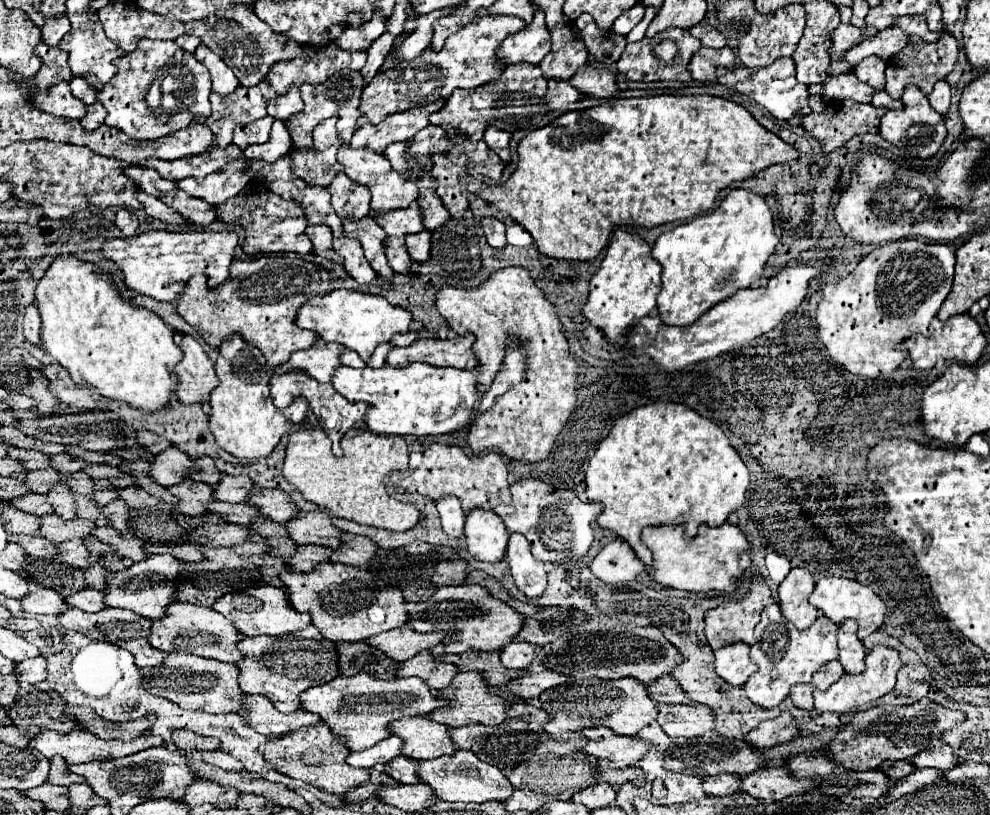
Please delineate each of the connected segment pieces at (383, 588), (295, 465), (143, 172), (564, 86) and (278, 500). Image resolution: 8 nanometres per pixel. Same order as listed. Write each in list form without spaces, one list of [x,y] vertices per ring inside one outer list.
[[[329,562],[313,572],[283,572],[281,578],[291,606],[295,606],[295,610],[307,610],[323,638],[331,642],[367,640],[375,634],[401,628],[409,622],[403,590],[383,582],[369,570]]]
[[[301,426],[289,434],[283,474],[303,492],[307,500],[327,508],[333,516],[397,532],[413,528],[419,520],[419,510],[413,504],[393,500],[383,484],[383,478],[389,472],[405,470],[409,466],[405,438],[381,436],[371,430],[351,428],[341,440],[341,448],[343,456],[337,458],[331,450],[325,450],[325,430],[321,426]]]
[[[129,166],[123,170],[127,174],[127,178],[131,178],[143,192],[151,194],[151,196],[161,196],[169,190],[177,188],[177,182],[165,180],[159,176],[157,170],[153,168],[141,168],[141,166]]]
[[[549,78],[547,80],[547,92],[545,92],[545,102],[551,110],[559,110],[561,104],[565,102],[575,102],[581,98],[581,92],[577,92],[569,82]]]
[[[255,488],[255,494],[247,498],[247,504],[257,506],[267,518],[281,524],[287,524],[291,518],[295,518],[295,514],[301,512],[285,490],[275,488]]]

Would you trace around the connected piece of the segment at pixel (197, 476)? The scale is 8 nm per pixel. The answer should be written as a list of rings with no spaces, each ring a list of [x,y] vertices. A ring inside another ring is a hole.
[[[209,456],[197,458],[195,460],[195,470],[191,470],[193,480],[201,480],[201,482],[211,484],[211,486],[215,486],[215,482],[219,482],[221,476],[223,476],[223,472],[219,472],[213,458],[209,458]]]

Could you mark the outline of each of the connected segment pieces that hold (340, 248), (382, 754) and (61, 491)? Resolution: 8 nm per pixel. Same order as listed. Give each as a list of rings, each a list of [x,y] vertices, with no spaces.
[[[341,234],[339,238],[333,240],[333,250],[343,258],[345,270],[359,284],[369,284],[375,278],[375,270],[369,266],[357,238],[349,238],[347,234]]]
[[[391,736],[379,744],[363,750],[363,752],[349,754],[347,762],[355,768],[383,768],[393,758],[401,756],[401,748],[403,748],[403,740],[397,736]]]
[[[55,484],[47,496],[55,514],[59,514],[61,518],[77,518],[75,494],[65,484]]]

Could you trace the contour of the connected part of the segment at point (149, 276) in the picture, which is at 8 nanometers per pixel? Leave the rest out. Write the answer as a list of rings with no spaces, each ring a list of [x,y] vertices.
[[[147,230],[133,238],[113,238],[101,246],[103,256],[117,262],[125,274],[125,286],[151,296],[155,300],[175,302],[185,290],[185,284],[197,272],[209,278],[209,286],[219,286],[229,280],[229,264],[239,244],[237,232],[167,232]]]

